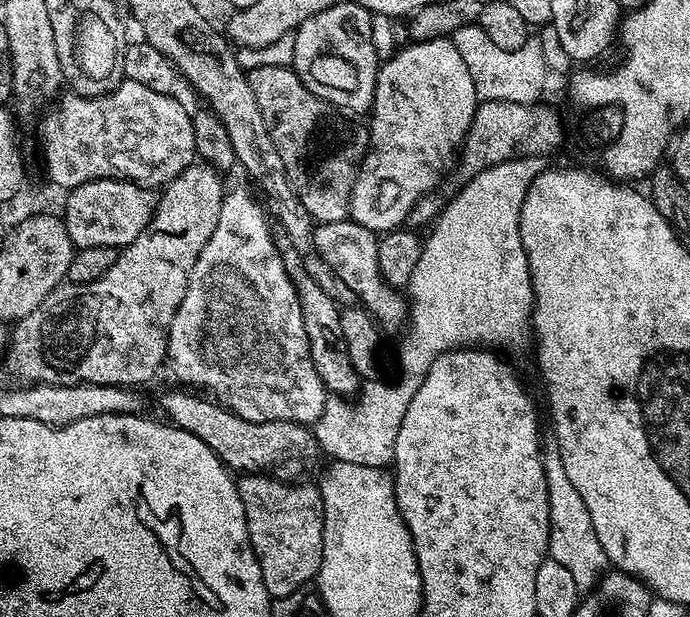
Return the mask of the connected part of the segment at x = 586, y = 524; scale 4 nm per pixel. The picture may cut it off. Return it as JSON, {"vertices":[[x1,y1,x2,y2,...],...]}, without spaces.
{"vertices":[[548,438,543,441,542,459,550,502,548,556,562,562,562,566,570,570,570,575,580,587,581,593,587,594,596,587,596,581,604,575,608,559,602,550,602,542,598,542,598,534,594,534,594,522,590,522,590,510,586,510,582,494,578,494,577,488,570,483,570,478,566,475,566,466,562,466,562,454,555,439]]}

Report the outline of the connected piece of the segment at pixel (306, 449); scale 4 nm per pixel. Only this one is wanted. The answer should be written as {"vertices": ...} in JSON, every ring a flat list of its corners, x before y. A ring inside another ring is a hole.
{"vertices":[[190,390,168,392,160,400,160,408,177,428,202,438,210,450,224,464,225,468,236,474,271,474,277,478,300,478,316,464,318,447,313,429,289,420,275,420,255,424,235,416,215,399]]}

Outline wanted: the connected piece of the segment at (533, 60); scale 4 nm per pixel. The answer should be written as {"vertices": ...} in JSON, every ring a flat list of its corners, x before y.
{"vertices":[[470,24,452,33,450,39,470,70,474,90,480,100,535,104,541,99,540,91,543,90,544,79,548,76,548,64,544,61,544,48,536,38,529,38,522,50,498,50,498,46,490,42,490,38,477,24]]}

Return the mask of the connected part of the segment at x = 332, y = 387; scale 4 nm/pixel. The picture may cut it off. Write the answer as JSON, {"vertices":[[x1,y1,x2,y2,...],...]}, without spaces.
{"vertices":[[276,226,272,228,272,241,282,258,282,266,286,266,286,274,290,274,290,282,298,294,298,302,302,306,302,322,306,325,306,338,310,346,310,358,314,362,314,370,318,370,318,378,322,378,325,388,337,397,352,398,360,392,362,378,354,370,354,362,350,362,348,343,342,338,341,306,326,296,310,274,306,272,304,256,290,240,286,230]]}

